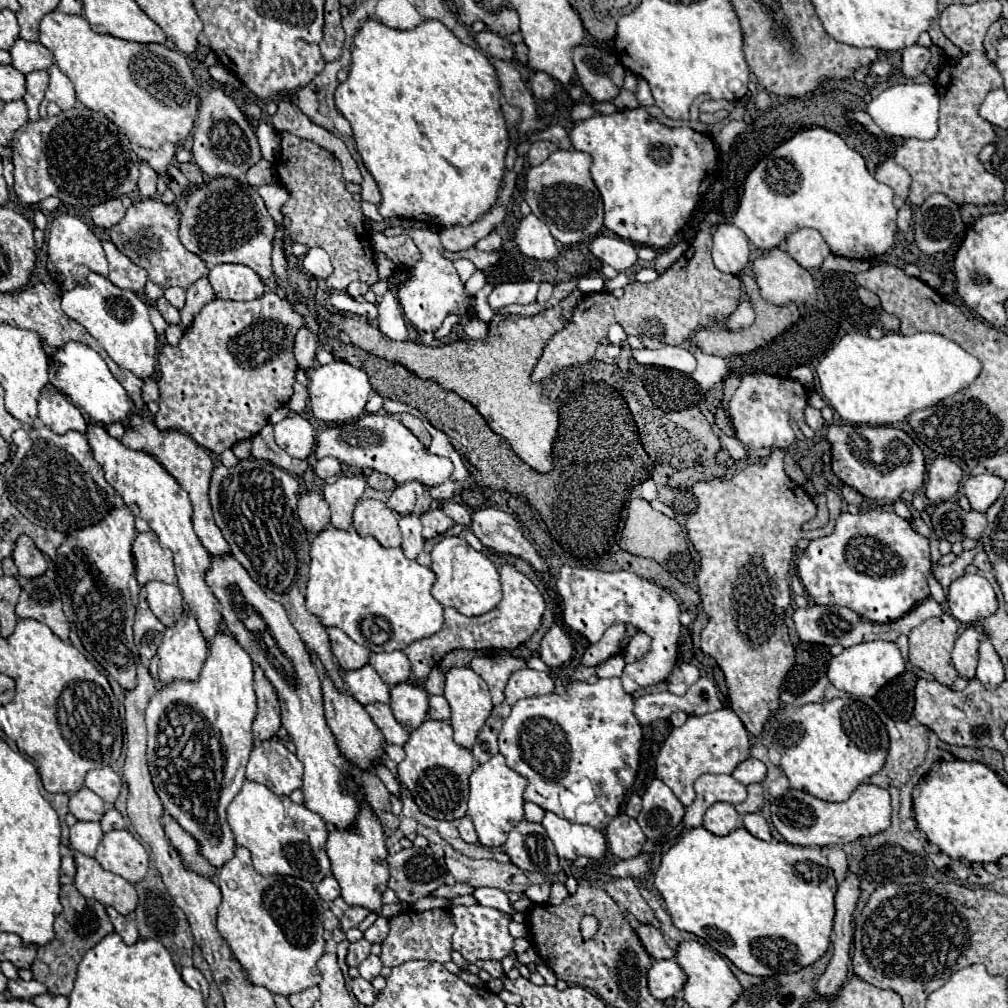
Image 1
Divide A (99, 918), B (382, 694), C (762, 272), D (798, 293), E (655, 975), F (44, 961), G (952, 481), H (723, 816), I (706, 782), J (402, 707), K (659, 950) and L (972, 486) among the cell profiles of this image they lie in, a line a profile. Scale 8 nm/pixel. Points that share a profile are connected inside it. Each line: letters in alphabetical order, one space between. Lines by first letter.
A F
B
C D
E
G
H
I
J
K
L

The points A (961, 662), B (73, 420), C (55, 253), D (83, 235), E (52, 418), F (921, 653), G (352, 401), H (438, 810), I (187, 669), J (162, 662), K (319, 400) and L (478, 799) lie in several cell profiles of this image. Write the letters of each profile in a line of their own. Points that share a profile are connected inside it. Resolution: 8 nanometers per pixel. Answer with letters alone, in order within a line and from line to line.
A
B E
C D
F
G K
H
I J
L

